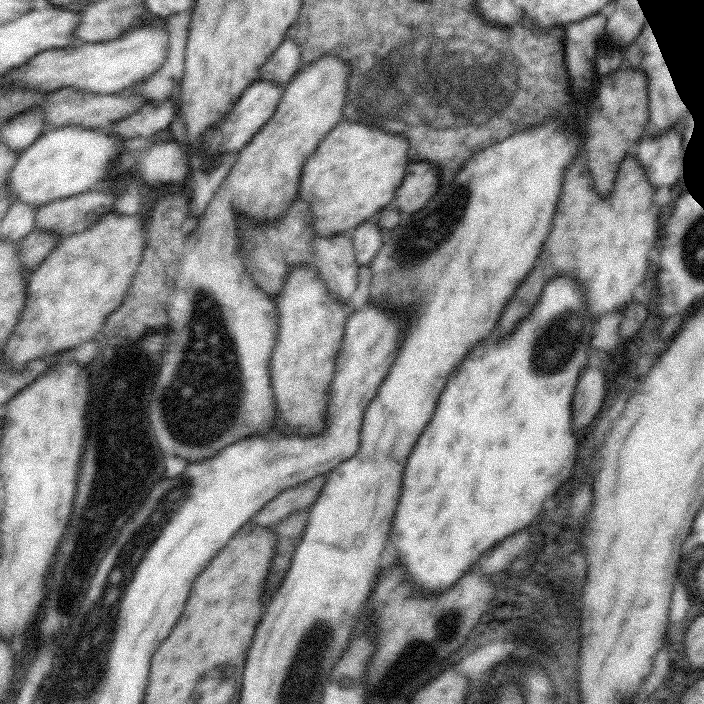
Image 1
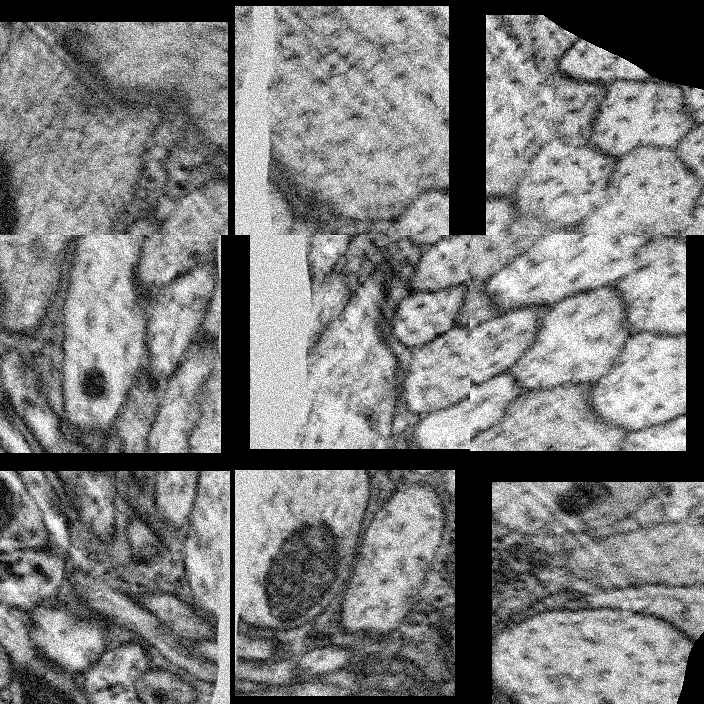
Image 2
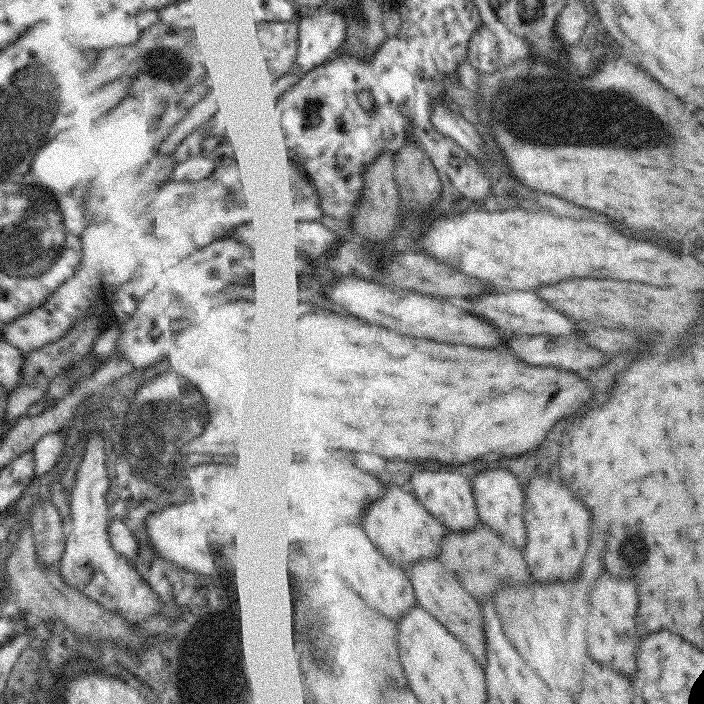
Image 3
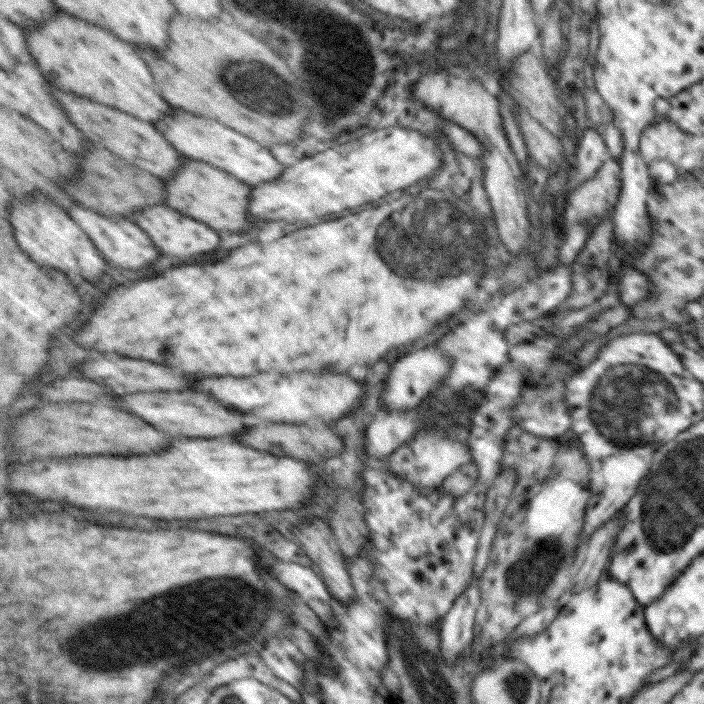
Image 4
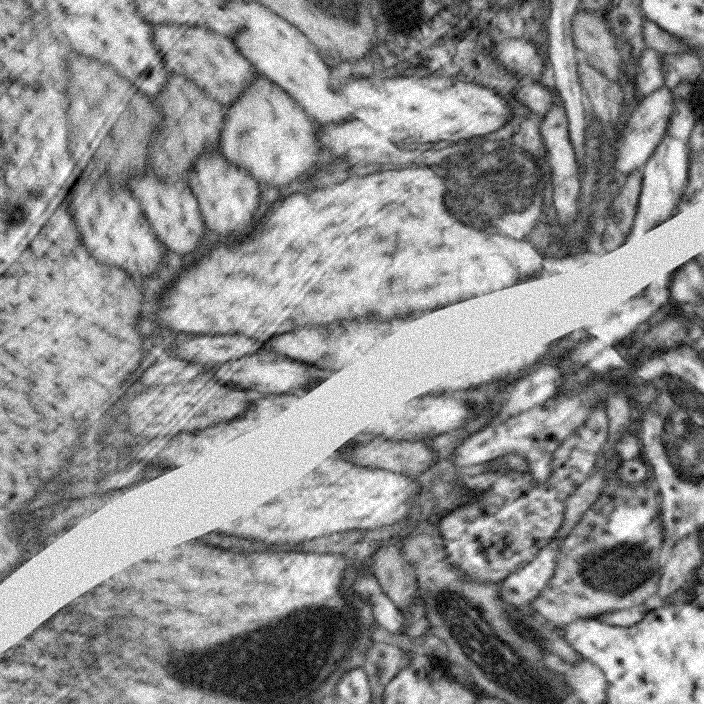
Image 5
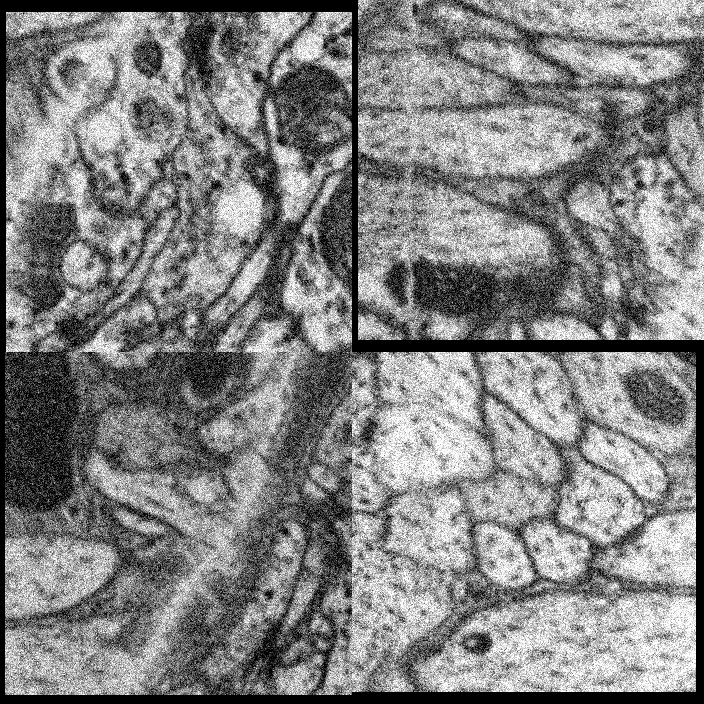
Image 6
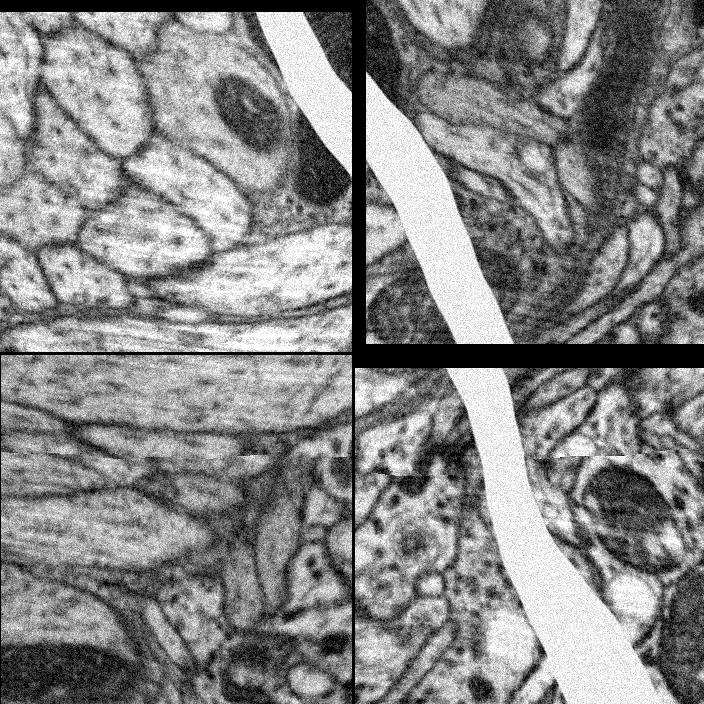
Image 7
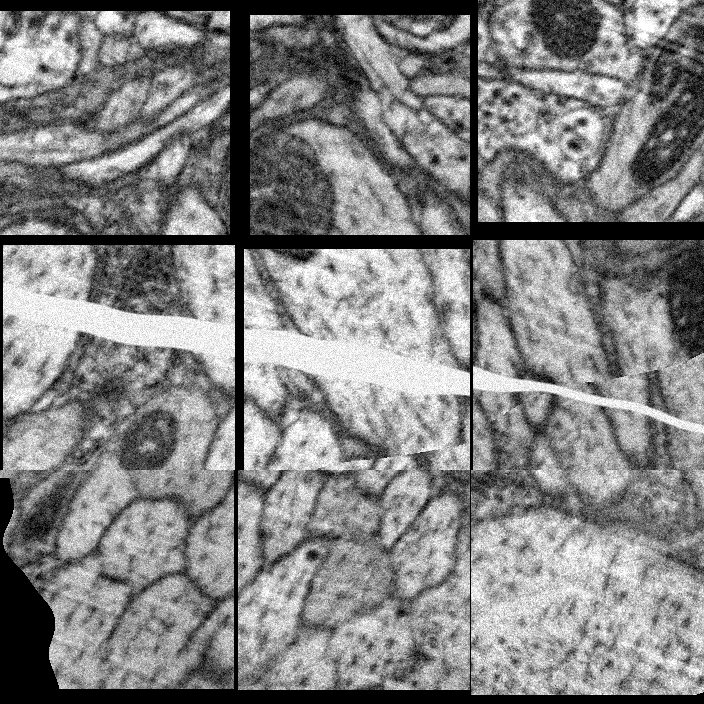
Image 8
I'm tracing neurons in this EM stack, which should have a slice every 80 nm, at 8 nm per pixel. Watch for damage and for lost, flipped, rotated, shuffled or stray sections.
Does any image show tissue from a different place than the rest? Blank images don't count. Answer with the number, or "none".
1

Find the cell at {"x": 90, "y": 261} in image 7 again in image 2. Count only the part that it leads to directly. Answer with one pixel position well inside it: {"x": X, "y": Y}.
{"x": 418, "y": 320}

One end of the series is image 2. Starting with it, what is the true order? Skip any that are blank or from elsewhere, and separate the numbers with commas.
2, 8, 5, 4, 3, 7, 6

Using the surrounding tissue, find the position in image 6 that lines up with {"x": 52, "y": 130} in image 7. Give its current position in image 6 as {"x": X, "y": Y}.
{"x": 513, "y": 438}

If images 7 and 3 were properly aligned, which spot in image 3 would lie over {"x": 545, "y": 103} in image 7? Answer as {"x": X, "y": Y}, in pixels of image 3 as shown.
{"x": 32, "y": 623}

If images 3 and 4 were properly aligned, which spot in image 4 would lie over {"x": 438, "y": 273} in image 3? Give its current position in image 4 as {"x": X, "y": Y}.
{"x": 266, "y": 446}

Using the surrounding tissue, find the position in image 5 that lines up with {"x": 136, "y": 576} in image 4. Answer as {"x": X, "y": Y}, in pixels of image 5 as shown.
{"x": 222, "y": 604}

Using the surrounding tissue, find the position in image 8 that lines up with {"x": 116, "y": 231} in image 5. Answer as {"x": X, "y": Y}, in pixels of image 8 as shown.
{"x": 414, "y": 560}

